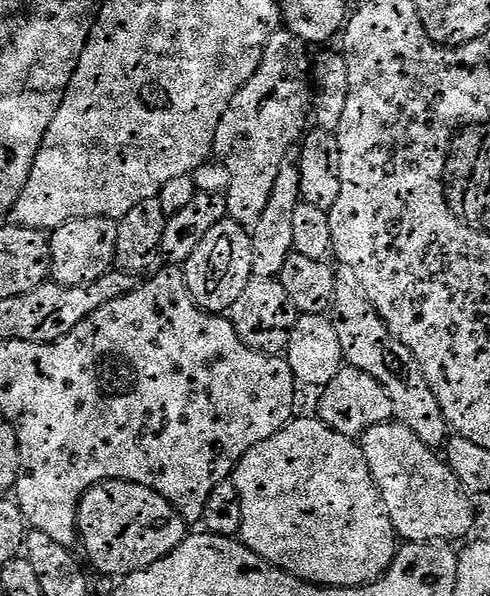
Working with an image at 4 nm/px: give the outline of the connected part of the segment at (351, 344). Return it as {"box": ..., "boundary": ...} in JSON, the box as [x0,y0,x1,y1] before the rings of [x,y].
{"box":[331,287,451,449],"boundary":[[[338,287],[331,301],[331,319],[335,334],[339,334],[344,363],[350,368],[371,374],[371,378],[375,378],[375,382],[379,382],[383,390],[387,390],[393,403],[394,417],[406,424],[428,448],[440,449],[440,444],[444,442],[445,435],[450,435],[451,429],[445,422],[439,398],[435,398],[411,350],[407,350],[407,346],[403,346],[403,342],[399,342],[399,338],[391,334],[381,315],[373,309],[373,303],[356,287],[353,288]]]}

